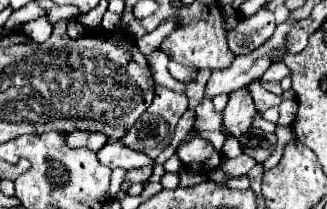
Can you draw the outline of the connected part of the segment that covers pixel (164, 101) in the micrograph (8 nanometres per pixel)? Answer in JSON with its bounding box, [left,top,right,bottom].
[122,85,188,159]

